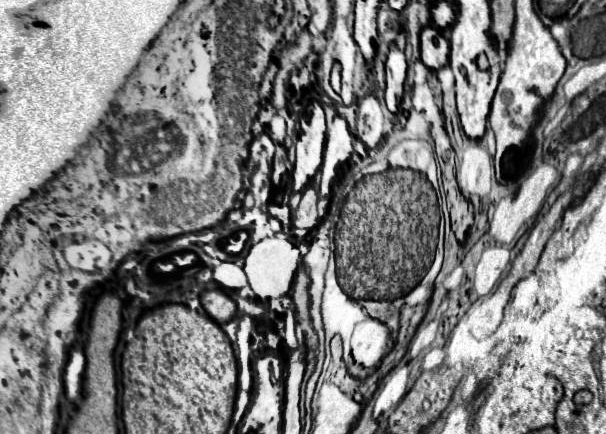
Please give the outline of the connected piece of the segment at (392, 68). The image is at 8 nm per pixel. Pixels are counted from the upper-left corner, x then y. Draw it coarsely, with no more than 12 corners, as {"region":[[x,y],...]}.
{"region":[[404,33],[386,59],[386,107],[398,113],[406,81]]}

